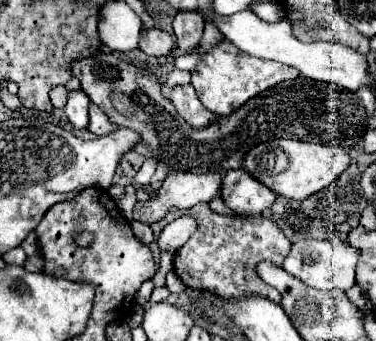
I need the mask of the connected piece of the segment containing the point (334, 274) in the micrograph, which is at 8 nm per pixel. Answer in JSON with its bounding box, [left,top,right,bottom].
[283,236,359,292]

